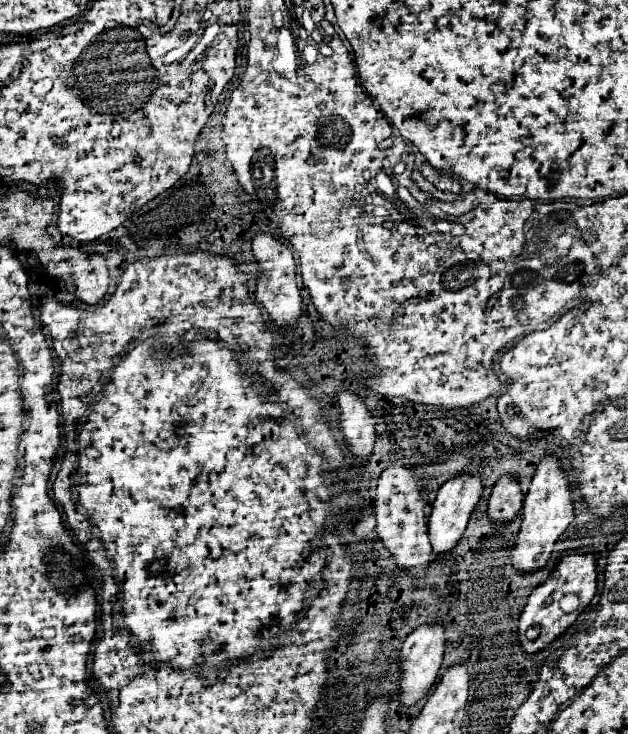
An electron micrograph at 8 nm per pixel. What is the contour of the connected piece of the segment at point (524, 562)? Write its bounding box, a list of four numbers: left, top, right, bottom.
[511,457,573,573]

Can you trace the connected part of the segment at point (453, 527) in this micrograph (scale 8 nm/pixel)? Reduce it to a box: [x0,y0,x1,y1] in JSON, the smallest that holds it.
[427,475,483,553]

